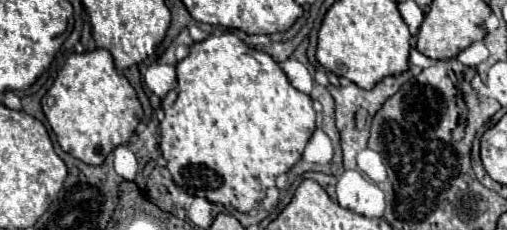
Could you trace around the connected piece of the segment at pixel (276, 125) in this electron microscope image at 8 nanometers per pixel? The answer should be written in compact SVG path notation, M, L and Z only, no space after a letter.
M227 31L227 33L213 33L209 35L205 41L199 41L199 43L193 43L191 45L191 51L189 55L177 63L177 87L171 89L163 101L161 101L161 107L163 107L163 121L161 121L161 141L159 141L159 147L163 151L163 157L167 161L167 171L171 173L173 177L173 183L183 189L185 193L193 195L193 197L203 197L211 203L221 203L225 207L235 207L237 211L241 213L247 213L251 209L257 209L259 203L265 199L265 193L269 187L275 187L275 179L279 175L283 175L285 171L289 171L303 155L303 149L307 145L307 141L311 139L315 127L317 127L317 113L313 109L313 101L309 95L297 91L285 77L285 73L281 71L281 67L263 51L259 49L253 49L253 47L247 47L235 33Z

